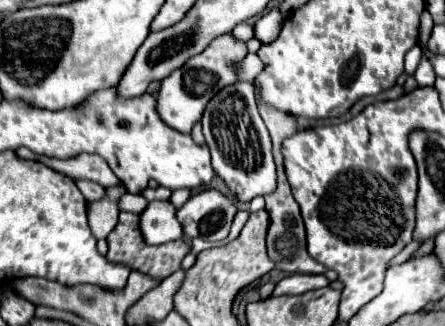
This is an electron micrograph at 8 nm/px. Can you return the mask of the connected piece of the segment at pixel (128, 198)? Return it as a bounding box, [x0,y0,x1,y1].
[121,194,147,214]

